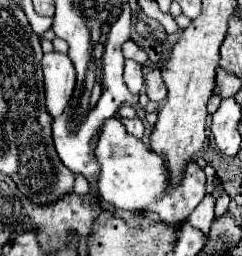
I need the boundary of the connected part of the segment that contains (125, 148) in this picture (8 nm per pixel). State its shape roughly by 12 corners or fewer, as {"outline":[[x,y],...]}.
{"outline":[[118,116],[94,154],[98,196],[130,212],[182,224],[206,196],[194,160],[170,194],[162,158]]}

